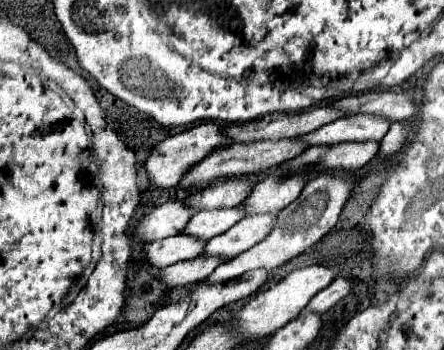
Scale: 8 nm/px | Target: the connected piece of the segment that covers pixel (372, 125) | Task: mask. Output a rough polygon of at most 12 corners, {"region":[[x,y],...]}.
{"region":[[339,117],[299,135],[309,147],[381,141],[391,123]]}

